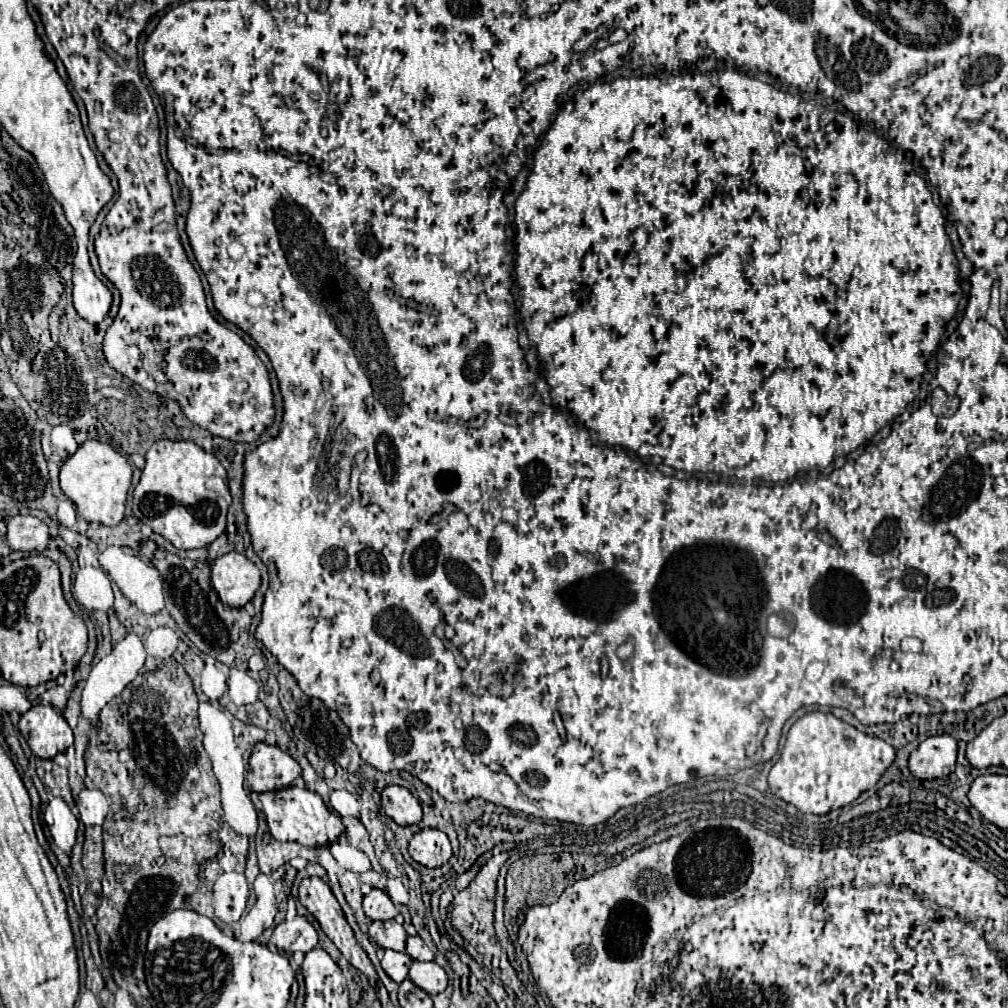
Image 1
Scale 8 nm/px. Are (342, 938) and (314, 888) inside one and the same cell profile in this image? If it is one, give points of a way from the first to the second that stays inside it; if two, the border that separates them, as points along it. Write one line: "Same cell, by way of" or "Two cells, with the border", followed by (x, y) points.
Same cell, by way of (343, 936), (342, 934), (335, 934)

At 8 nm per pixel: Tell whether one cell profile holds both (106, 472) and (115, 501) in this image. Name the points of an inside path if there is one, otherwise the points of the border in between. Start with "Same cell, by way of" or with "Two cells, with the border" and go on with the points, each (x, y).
Same cell, by way of (107, 488)

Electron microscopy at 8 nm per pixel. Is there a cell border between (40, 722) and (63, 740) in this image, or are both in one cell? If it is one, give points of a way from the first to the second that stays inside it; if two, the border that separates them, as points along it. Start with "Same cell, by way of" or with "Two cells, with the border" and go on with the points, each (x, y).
Same cell, by way of (49, 737)

